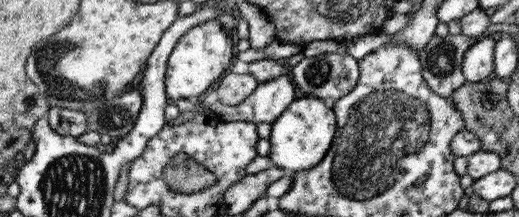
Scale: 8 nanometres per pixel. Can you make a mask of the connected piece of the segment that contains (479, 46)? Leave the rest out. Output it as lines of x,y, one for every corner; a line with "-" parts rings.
492,37
481,38
471,45
462,61
462,72
467,82
479,83
489,79
495,73
494,48
496,41

